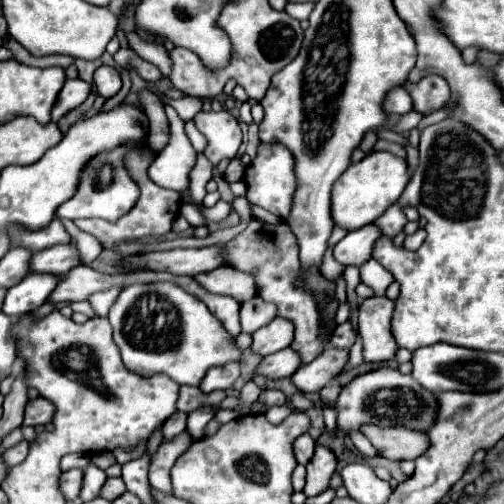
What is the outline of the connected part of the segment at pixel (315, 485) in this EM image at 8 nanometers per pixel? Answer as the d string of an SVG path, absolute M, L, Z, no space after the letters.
M318 446L314 458L306 464L306 470L308 474L306 474L304 494L306 498L314 498L330 486L330 478L336 472L336 458L328 448Z

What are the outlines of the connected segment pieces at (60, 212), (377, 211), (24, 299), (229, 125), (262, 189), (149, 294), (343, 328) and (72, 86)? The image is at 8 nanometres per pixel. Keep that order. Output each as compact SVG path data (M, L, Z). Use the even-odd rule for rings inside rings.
M142 140L142 142L132 142L130 146L118 146L118 150L96 154L82 168L76 194L70 200L66 200L64 204L58 206L56 216L58 218L68 218L68 220L104 218L108 222L116 222L120 216L128 214L134 208L134 202L140 198L138 184L134 182L134 178L130 178L130 172L124 166L124 156L130 150L150 150L150 146L146 146L146 140Z
M372 152L358 164L350 164L348 170L334 182L332 188L332 218L334 224L344 230L358 230L366 224L372 224L378 216L384 214L388 206L392 206L402 190L408 184L408 168L406 160L390 154L390 152Z
M28 274L20 284L6 294L2 312L10 318L20 318L26 312L38 310L58 286L58 278L50 274Z
M200 110L194 116L196 128L206 136L208 146L204 150L204 156L216 166L222 158L232 160L242 144L242 130L238 126L238 120L226 112L204 112Z
M260 144L256 158L246 168L246 182L248 182L248 200L252 204L286 220L292 208L296 176L294 176L294 158L282 144Z
M172 282L132 284L124 288L108 318L124 364L142 376L164 372L178 384L198 386L208 368L238 362L242 356L242 350L234 346L234 338L226 334L210 310Z
M344 322L344 324L338 324L338 326L336 326L336 330L334 330L332 338L330 338L330 344L332 344L332 346L338 346L338 348L346 348L346 350L348 350L348 348L354 344L354 340L356 340L354 330L350 328L350 324L348 324L348 322Z
M80 78L66 80L64 88L60 90L60 94L56 98L56 104L52 106L52 120L58 122L66 112L80 106L88 98L90 90L92 90L92 86L88 82L84 82L84 80L80 80Z

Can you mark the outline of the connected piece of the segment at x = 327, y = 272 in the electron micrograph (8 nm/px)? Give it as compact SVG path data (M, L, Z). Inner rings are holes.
M328 248L326 254L324 254L324 262L322 262L322 276L336 282L342 274L344 274L344 266L338 264L334 258L332 258L333 248Z

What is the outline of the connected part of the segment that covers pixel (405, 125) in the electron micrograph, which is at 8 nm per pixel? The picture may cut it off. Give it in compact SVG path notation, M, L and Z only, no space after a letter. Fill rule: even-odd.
M414 112L414 114L404 114L402 120L394 126L394 132L404 132L404 130L412 130L414 126L418 126L420 118L424 118L424 114L420 112Z

